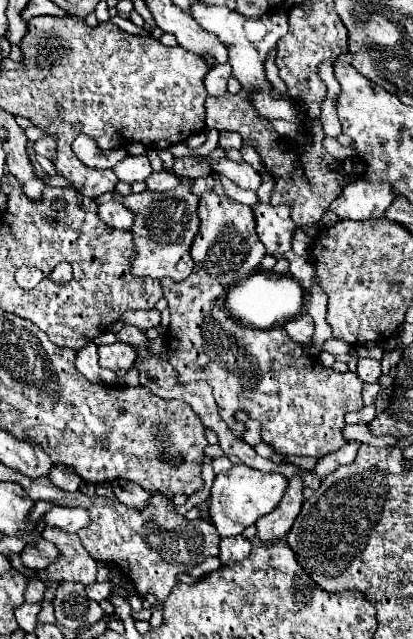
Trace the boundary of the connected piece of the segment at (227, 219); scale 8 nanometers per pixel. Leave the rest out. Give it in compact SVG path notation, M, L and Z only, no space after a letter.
M206 191L206 193L200 195L198 217L200 217L200 229L198 229L198 235L194 237L194 243L192 243L192 247L190 247L190 249L192 249L190 253L192 253L192 259L194 259L194 271L190 273L190 277L188 277L186 281L180 281L180 283L176 283L176 281L172 281L172 279L162 279L162 281L160 281L160 283L162 283L162 291L164 291L164 299L168 301L168 309L170 309L170 325L168 325L168 345L170 345L170 349L168 349L168 363L170 363L170 365L174 367L174 371L178 373L178 383L186 385L186 383L196 381L196 379L206 381L206 383L212 387L212 391L214 391L216 405L218 405L218 409L220 409L222 419L230 425L230 431L232 431L234 435L242 435L242 433L244 433L244 417L256 419L256 421L262 423L262 441L268 443L268 445L270 445L276 453L280 453L280 455L324 457L324 455L328 455L328 453L338 451L338 449L346 443L344 437L342 437L342 427L346 425L346 423L344 423L344 415L346 415L348 411L358 411L358 409L364 407L362 397L360 397L364 383L362 383L362 381L358 379L358 375L352 373L352 371L338 373L338 371L334 371L334 369L322 367L322 365L318 363L318 359L310 359L310 357L302 351L302 347L288 337L288 333L286 333L282 327L274 327L274 329L262 331L262 329L254 329L254 327L244 327L244 325L236 323L234 319L230 319L228 311L226 311L224 307L220 307L216 301L222 297L222 293L224 293L230 285L237 283L241 278L248 277L250 273L260 265L262 257L266 255L266 249L262 247L262 243L260 243L260 239L258 239L258 235L256 235L256 229L254 229L254 211L252 211L250 205L236 203L236 201L232 201L230 197L220 197L216 191Z

